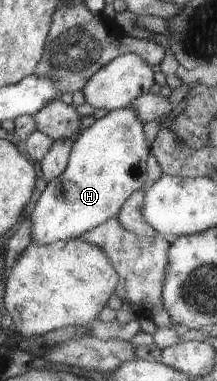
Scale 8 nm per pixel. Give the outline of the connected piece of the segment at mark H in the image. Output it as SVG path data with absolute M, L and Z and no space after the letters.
M128 105L109 111L78 135L68 170L48 184L30 217L33 240L41 244L74 241L117 217L131 194L149 181L147 159L152 155L152 144L147 144L145 122L137 108Z

